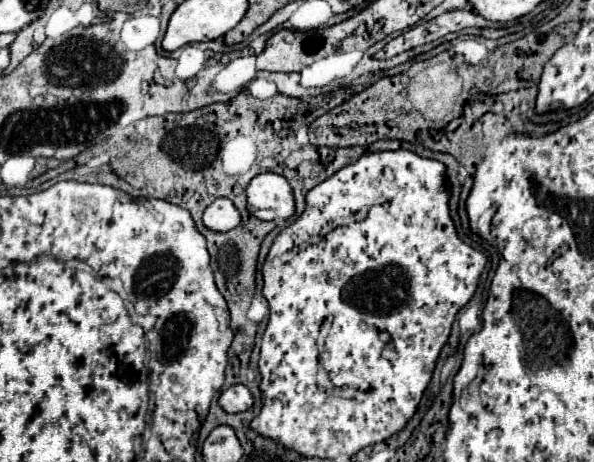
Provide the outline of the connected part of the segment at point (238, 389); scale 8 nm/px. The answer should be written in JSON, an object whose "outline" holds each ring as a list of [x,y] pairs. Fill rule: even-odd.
{"outline":[[[232,385],[220,395],[220,405],[226,413],[242,413],[254,405],[254,397],[246,385]]]}

